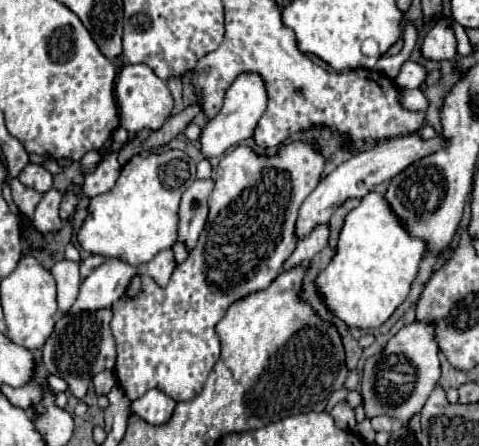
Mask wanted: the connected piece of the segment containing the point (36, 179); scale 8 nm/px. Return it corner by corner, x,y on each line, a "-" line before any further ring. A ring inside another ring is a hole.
29,163
25,169
21,171
21,183
27,185
27,187
33,187
35,191
49,191
51,185
53,185
53,175
43,167
43,165
33,165
-
25,171
25,173
23,173

